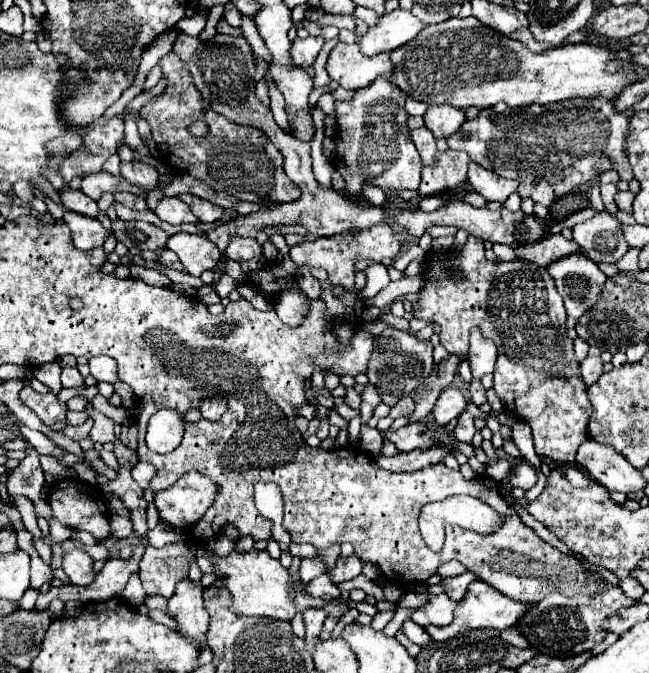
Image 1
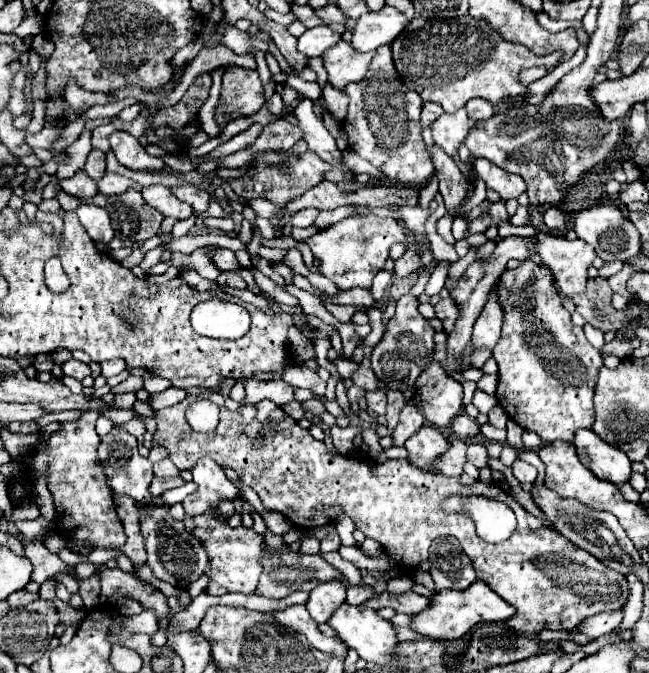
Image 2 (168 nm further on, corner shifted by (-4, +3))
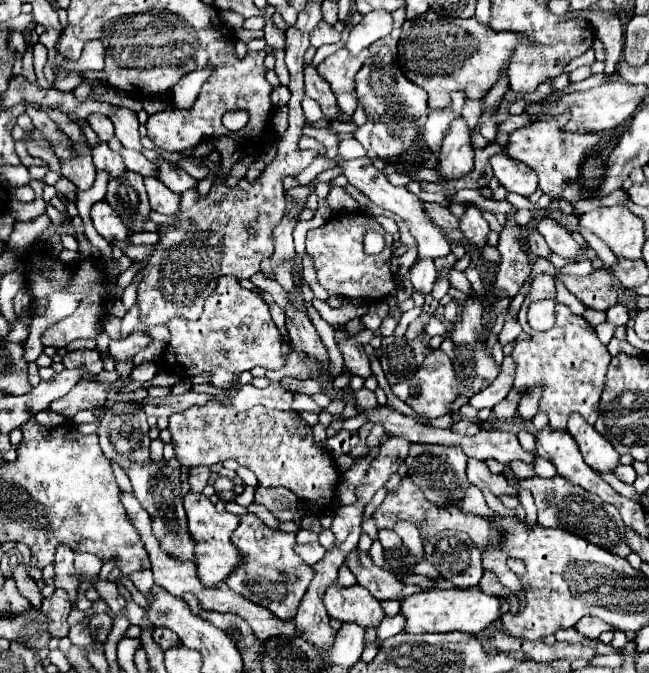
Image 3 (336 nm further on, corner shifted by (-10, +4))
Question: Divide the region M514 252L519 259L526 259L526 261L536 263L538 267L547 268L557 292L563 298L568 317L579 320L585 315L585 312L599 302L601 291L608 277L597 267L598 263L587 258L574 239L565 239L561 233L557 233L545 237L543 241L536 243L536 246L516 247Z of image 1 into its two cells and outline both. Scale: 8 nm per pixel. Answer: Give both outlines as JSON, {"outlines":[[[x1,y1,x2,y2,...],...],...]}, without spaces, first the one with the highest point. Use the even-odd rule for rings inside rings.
{"outlines":[[[561,233,545,237,543,241,536,243,536,246,516,247,514,252,519,259,536,263,541,268,547,268,551,263,569,257,569,255,586,255,574,239,565,239]],[[575,254,569,255,569,257,565,257,564,259,559,259,559,261,551,263,547,267,547,271,555,283,557,292,563,298,568,317,579,320,585,315,585,312,589,311,591,307,599,302,601,291,603,291,608,277,603,271,600,271,597,264,588,259,586,255]]]}

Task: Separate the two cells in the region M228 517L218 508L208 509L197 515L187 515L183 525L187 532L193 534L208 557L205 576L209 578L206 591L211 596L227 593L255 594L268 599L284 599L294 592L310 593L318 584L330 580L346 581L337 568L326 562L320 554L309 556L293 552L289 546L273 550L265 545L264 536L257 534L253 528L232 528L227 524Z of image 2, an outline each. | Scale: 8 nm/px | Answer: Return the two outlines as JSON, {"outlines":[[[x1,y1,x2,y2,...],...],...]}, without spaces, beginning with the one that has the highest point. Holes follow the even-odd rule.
{"outlines":[[[218,508,208,509,197,515,187,515,183,525,187,532,193,534,208,557,205,576,209,578,206,591,211,596,222,596,227,593,253,594,259,584,262,566,259,559,264,549,264,536,257,534,253,528,232,528,227,524,228,517]],[[264,545,259,563,262,566,262,573,254,594,268,599,284,599,297,591,310,593,318,584,330,580,346,581,343,574,326,562,320,554,309,556,300,551,293,552,289,546,283,546,281,550,273,550]]]}

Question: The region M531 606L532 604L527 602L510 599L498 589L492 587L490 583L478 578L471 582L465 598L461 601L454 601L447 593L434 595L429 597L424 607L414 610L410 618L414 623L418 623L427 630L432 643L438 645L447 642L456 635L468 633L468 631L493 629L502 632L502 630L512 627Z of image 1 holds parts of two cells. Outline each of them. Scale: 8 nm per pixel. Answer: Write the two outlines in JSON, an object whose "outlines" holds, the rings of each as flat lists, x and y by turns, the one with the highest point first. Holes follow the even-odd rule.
{"outlines":[[[478,578,471,582,465,598,459,601,456,614,454,614,454,619,450,625,443,627,428,626,424,627,424,629,427,630,432,643,435,645,443,644,456,635,462,635,463,633,468,633,468,631,493,629,502,632,502,630,512,627,531,606,532,604,527,602,510,599,504,593,498,591,498,589,492,587,490,583,486,583,486,581]],[[447,593,434,595,429,597,424,607,414,610,410,618,423,628,428,626,443,627,452,623,458,605,459,602,451,599]]]}

